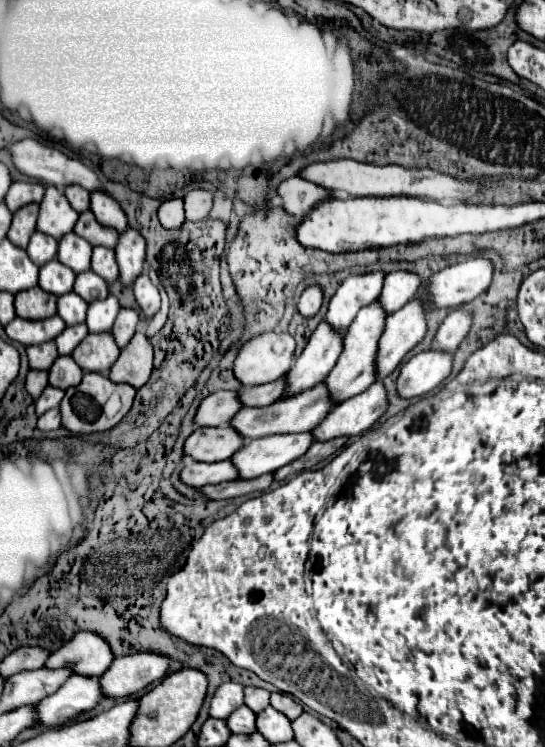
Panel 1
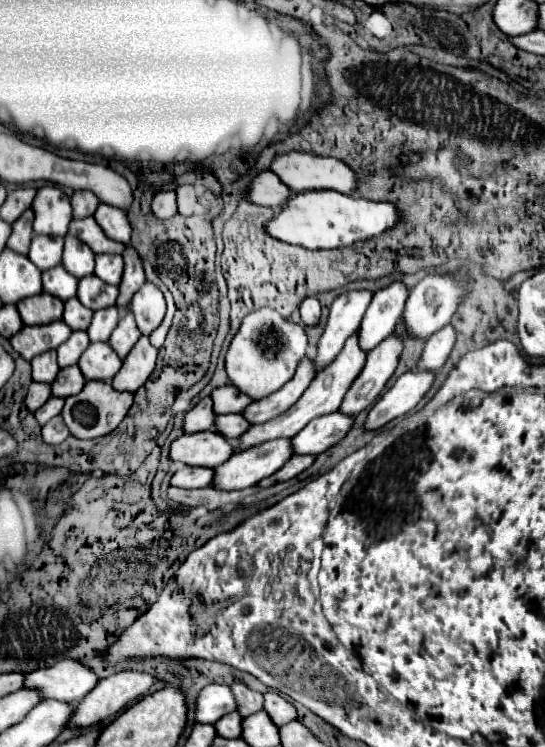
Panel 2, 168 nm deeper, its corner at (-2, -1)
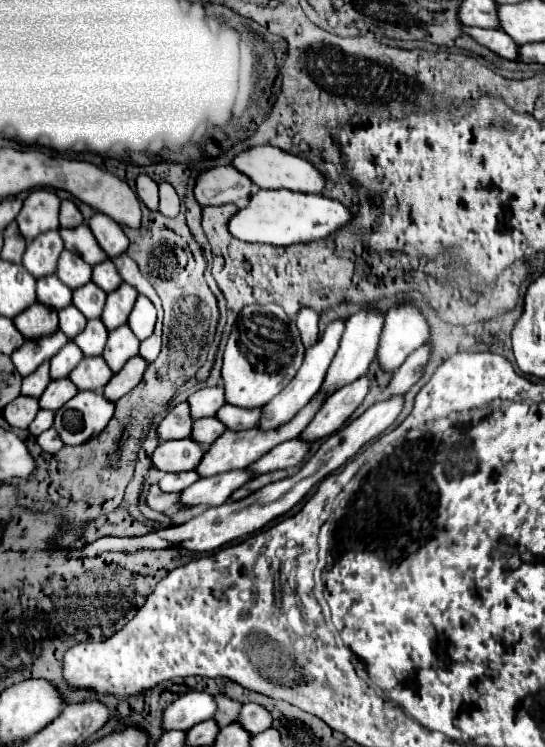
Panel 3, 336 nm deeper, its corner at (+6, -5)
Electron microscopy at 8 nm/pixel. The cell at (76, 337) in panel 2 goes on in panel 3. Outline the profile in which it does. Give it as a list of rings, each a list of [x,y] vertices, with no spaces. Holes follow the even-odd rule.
[[[68,341],[68,343],[50,359],[50,375],[52,375],[52,379],[68,377],[70,371],[80,363],[82,357],[84,357],[84,353],[80,351],[80,347],[76,347],[76,343]]]

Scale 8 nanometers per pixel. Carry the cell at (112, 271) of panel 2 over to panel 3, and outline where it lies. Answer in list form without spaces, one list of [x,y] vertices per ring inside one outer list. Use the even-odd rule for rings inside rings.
[[[108,259],[96,267],[92,267],[92,281],[106,293],[114,291],[120,283],[122,283],[122,277],[118,275],[114,263]]]

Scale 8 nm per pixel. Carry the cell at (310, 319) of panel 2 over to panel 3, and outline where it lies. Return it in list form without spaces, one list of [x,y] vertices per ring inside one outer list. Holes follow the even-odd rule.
[[[302,307],[302,309],[298,311],[296,325],[298,325],[298,329],[300,329],[304,347],[310,347],[312,343],[318,341],[318,313],[316,313],[314,309]]]

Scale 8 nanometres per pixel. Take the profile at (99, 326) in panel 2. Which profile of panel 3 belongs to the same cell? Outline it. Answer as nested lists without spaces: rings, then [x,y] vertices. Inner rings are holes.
[[[92,319],[88,321],[86,329],[80,335],[76,335],[74,343],[82,349],[84,355],[102,355],[106,337],[108,337],[108,329],[104,327],[104,323],[100,319]]]

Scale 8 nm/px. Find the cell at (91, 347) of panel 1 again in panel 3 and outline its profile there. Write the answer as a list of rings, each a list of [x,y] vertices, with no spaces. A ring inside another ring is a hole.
[[[82,357],[82,361],[70,373],[70,381],[80,391],[102,391],[110,377],[112,369],[102,357]]]

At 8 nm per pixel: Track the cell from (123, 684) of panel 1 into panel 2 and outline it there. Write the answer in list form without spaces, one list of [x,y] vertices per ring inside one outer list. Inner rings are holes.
[[[122,671],[102,679],[72,711],[68,721],[70,729],[84,729],[116,717],[130,701],[146,693],[154,677],[146,673]]]

